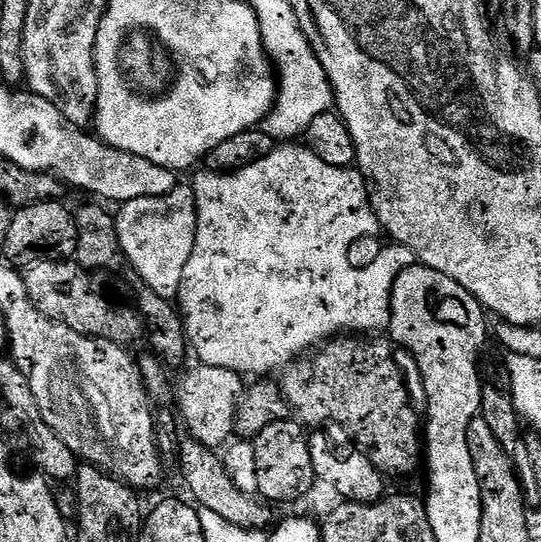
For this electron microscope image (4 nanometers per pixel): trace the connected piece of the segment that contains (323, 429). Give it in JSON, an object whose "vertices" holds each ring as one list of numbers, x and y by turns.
{"vertices":[[339,424,318,426,309,433,312,470,343,501,352,504,375,504,387,495,383,473,356,446,354,438]]}

